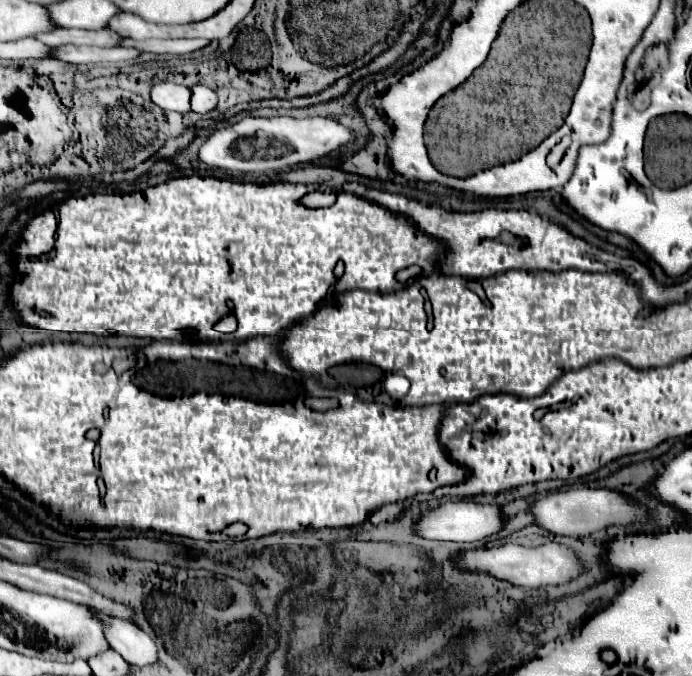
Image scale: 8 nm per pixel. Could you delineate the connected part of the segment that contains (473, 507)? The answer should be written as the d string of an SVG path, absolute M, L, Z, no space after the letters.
M458 501L458 503L442 503L436 509L430 509L420 515L418 523L414 525L416 535L430 539L430 541L456 541L456 543L474 543L480 541L492 533L496 533L502 527L502 515L500 507L492 505L480 505L480 503L470 503L470 501Z

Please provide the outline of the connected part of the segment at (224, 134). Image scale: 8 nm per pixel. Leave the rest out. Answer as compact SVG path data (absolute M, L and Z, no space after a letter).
M244 117L232 127L216 129L200 147L198 159L210 167L220 167L226 171L242 171L242 173L272 173L284 171L284 167L294 167L300 163L312 163L328 155L328 151L336 151L336 147L344 145L352 133L340 123L328 117L310 117L310 119L294 119L294 117Z

